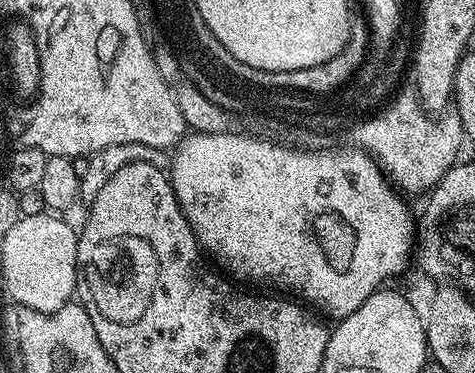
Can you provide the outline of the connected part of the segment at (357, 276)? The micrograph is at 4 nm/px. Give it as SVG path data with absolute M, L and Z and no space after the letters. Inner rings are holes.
M243 131L192 132L175 146L173 156L169 176L181 211L210 260L232 278L279 284L296 293L291 295L300 302L316 305L320 314L342 319L353 315L386 277L397 276L407 260L412 260L416 222L413 217L411 221L404 198L384 177L378 163L358 147L295 149L288 144L283 149L271 149L261 144L258 135L246 137Z

